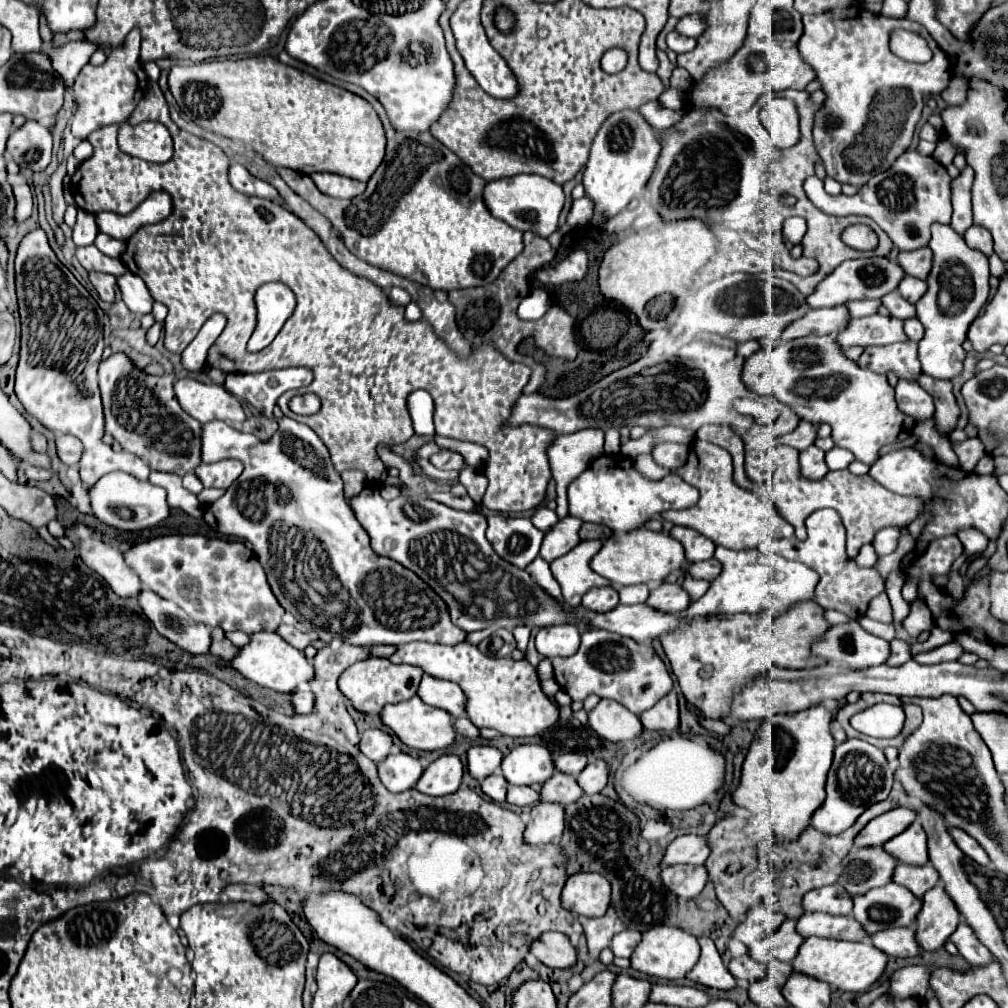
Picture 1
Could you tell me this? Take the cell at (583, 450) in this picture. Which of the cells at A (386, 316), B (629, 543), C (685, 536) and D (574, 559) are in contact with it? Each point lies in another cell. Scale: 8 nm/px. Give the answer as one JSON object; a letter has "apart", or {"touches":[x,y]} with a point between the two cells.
{"A":{"touches":[547,457]},"B":"apart","C":"apart","D":"apart"}

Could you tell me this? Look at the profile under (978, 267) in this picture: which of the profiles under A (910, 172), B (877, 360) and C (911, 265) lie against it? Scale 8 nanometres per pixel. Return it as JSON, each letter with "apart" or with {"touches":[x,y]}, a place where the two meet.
{"A":{"touches":[930,229]},"B":{"touches":[918,357]},"C":{"touches":[931,261]}}

